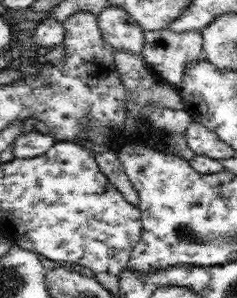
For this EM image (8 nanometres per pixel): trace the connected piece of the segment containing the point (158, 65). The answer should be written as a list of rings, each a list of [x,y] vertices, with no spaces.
[[[165,28],[162,30],[144,31],[143,33],[144,46],[141,50],[143,60],[146,62],[148,70],[157,75],[165,84],[169,83],[174,87],[180,86],[187,64],[207,59],[207,55],[202,48],[201,30],[192,29],[178,32]]]

